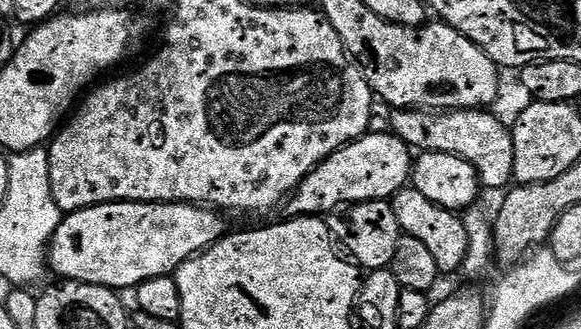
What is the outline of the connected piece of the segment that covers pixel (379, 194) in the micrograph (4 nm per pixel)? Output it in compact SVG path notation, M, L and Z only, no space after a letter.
M367 132L324 159L290 195L288 207L294 216L322 216L337 206L355 202L393 199L412 178L412 151L393 132Z

